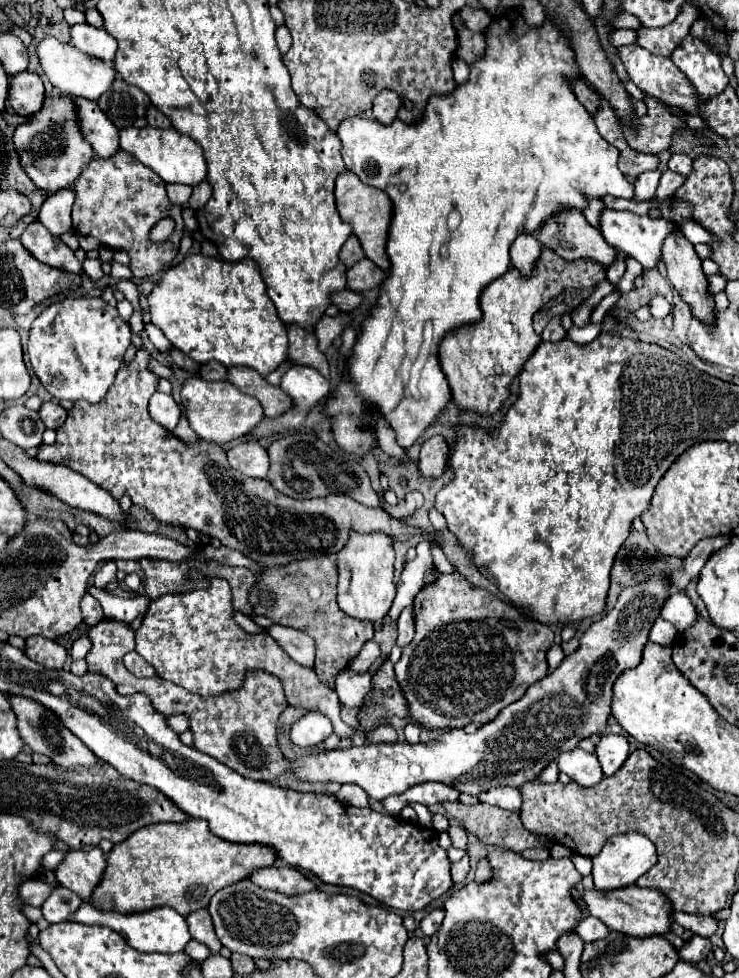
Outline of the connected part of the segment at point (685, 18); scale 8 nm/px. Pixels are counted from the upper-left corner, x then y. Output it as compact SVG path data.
M685 2L683 10L675 18L675 22L661 26L661 28L637 30L637 34L639 34L637 44L647 48L651 54L669 58L673 54L675 46L679 46L679 42L689 34L689 28L697 20L697 16L699 16L699 10L695 10L695 6L691 6L691 2Z

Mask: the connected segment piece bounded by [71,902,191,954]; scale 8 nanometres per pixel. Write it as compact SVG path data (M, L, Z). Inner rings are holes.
M83 902L81 908L75 912L75 916L71 918L73 922L81 922L81 924L99 924L99 926L109 926L115 932L123 934L123 938L127 940L127 944L135 950L141 952L161 952L161 954L173 954L173 952L183 952L185 944L191 940L191 934L187 930L187 922L185 918L175 912L173 908L167 906L159 906L159 908L151 908L145 912L135 912L135 914L119 914L119 912L107 912L107 910L99 910L95 908L91 902Z

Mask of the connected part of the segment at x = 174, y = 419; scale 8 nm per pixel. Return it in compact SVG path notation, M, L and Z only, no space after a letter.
M155 392L149 400L149 414L157 424L167 430L173 430L181 418L181 408L175 404L171 394Z

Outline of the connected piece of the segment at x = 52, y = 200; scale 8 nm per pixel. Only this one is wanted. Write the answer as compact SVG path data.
M67 188L47 196L47 200L43 202L41 212L39 212L39 222L53 236L61 236L61 234L69 232L73 202L75 202L75 194L73 194L73 190L67 190Z

